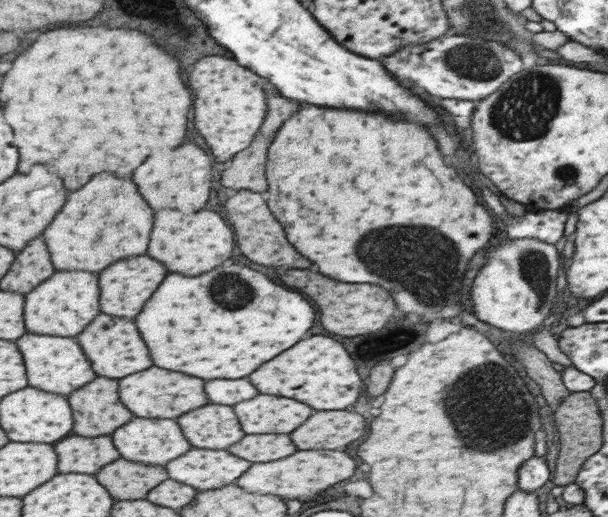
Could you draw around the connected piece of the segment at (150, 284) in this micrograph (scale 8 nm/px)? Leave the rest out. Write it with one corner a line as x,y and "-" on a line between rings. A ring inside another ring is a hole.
140,256
140,258
124,258
124,262
116,262
108,270
100,272
100,286
102,296
99,298
99,307
102,313
120,316
120,318
136,318
140,314
140,306
144,306
150,296
156,292
160,282
166,278
166,270
160,262
-
120,306
134,306
134,308
120,308

